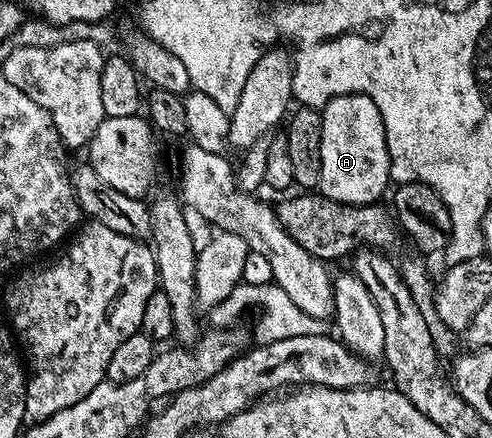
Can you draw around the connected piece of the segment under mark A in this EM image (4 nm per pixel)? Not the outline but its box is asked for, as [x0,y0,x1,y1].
[317,93,391,205]

